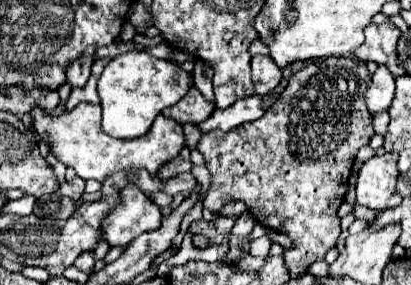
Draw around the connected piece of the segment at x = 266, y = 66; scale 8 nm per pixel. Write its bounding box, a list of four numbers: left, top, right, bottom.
[251,55,281,95]

